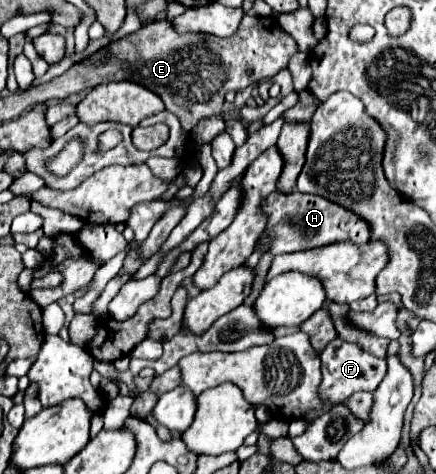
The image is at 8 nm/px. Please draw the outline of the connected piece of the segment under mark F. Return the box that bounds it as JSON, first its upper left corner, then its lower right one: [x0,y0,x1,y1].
[319,338,387,404]

